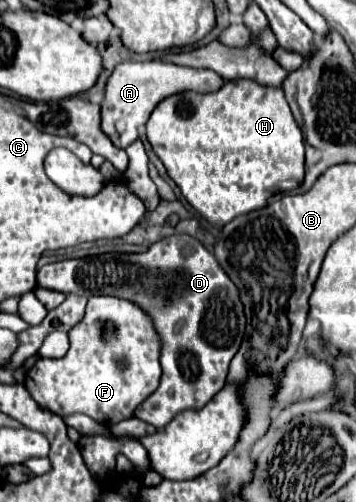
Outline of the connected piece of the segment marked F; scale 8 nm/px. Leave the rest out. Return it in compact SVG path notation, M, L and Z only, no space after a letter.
M91 296L81 324L75 324L69 330L69 340L71 348L63 358L39 358L25 378L29 394L37 400L37 404L51 410L53 414L63 418L71 414L87 414L93 418L93 414L97 414L101 418L97 422L117 424L125 418L131 418L135 408L159 386L159 336L153 334L153 324L135 304L115 296Z

